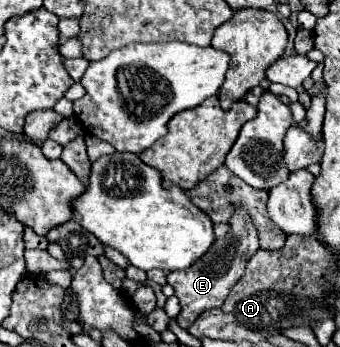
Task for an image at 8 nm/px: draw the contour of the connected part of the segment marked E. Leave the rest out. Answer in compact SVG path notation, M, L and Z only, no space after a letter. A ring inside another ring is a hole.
M237 207L237 211L233 211L229 231L225 237L217 237L215 243L209 247L209 251L201 259L197 259L197 263L193 263L189 269L173 271L167 275L167 283L171 283L171 287L175 289L175 295L181 305L181 313L177 317L181 329L187 329L189 323L193 323L193 319L197 319L203 311L223 305L233 283L241 279L247 259L255 255L257 249L259 249L259 237L255 225L251 223L249 211L245 207Z

